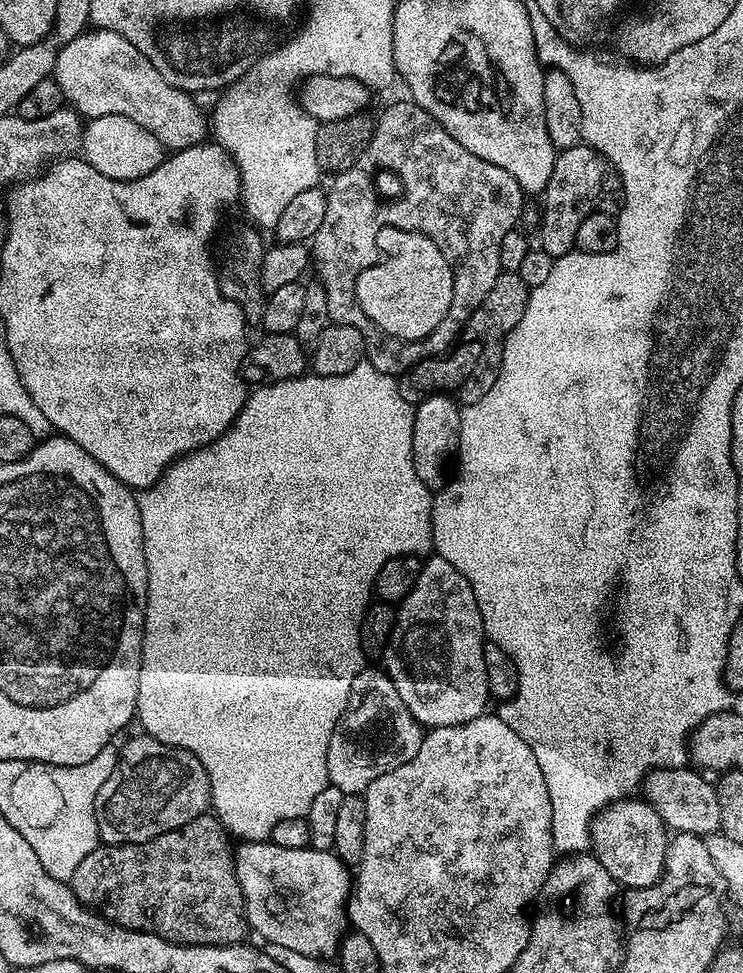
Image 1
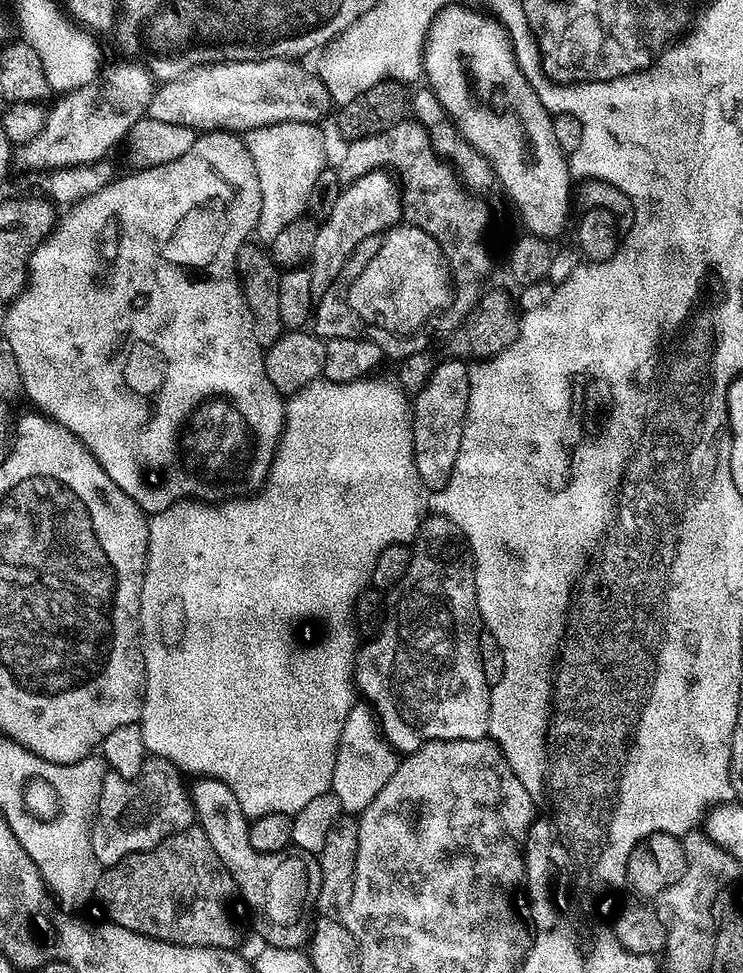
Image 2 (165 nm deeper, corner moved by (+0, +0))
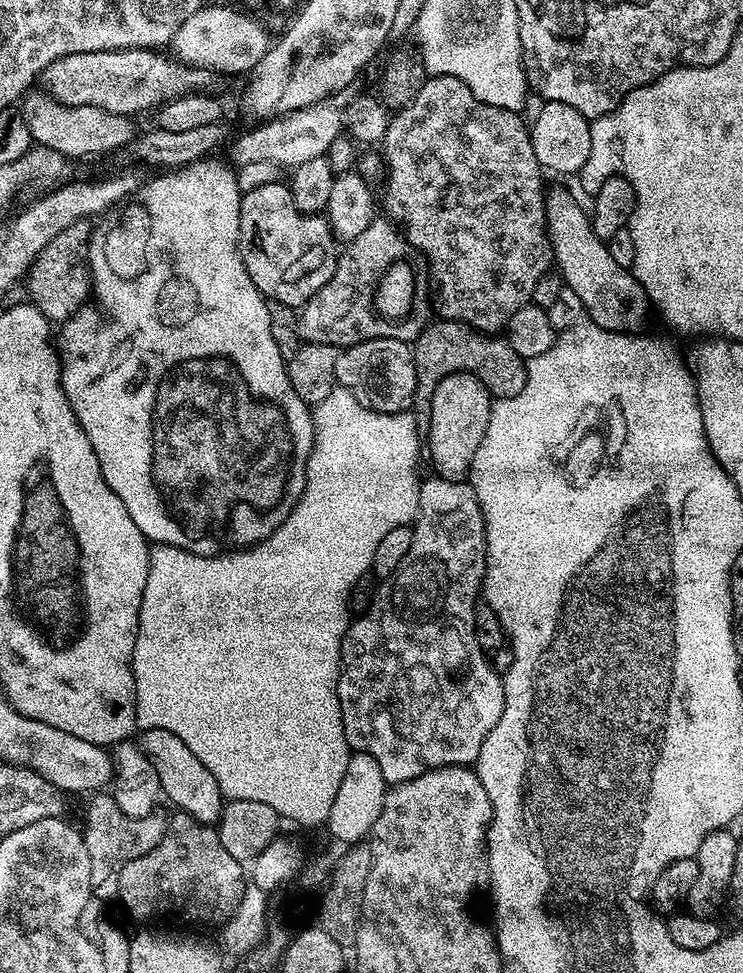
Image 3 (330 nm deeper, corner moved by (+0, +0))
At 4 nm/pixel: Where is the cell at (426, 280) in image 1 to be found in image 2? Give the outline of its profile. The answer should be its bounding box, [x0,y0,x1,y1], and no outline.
[346,222,452,336]

